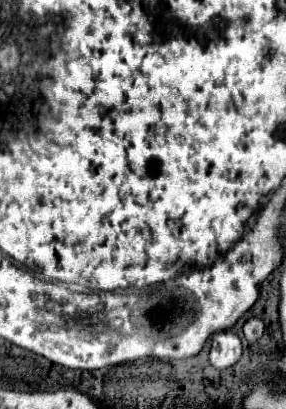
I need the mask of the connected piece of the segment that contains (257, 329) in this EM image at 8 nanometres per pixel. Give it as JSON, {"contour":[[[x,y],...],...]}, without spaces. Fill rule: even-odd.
{"contour":[[[250,317],[246,323],[244,323],[244,337],[248,341],[256,341],[260,339],[264,333],[264,321],[260,317]]]}

